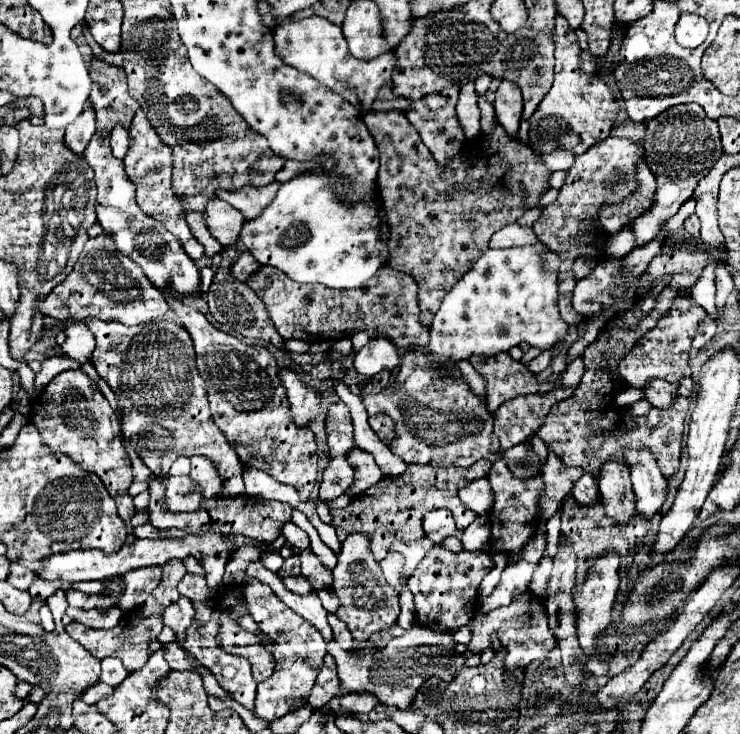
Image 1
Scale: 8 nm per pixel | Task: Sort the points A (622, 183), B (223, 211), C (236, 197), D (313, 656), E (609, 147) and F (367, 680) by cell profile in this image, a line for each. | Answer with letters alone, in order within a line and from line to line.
A E
B
C
D
F

